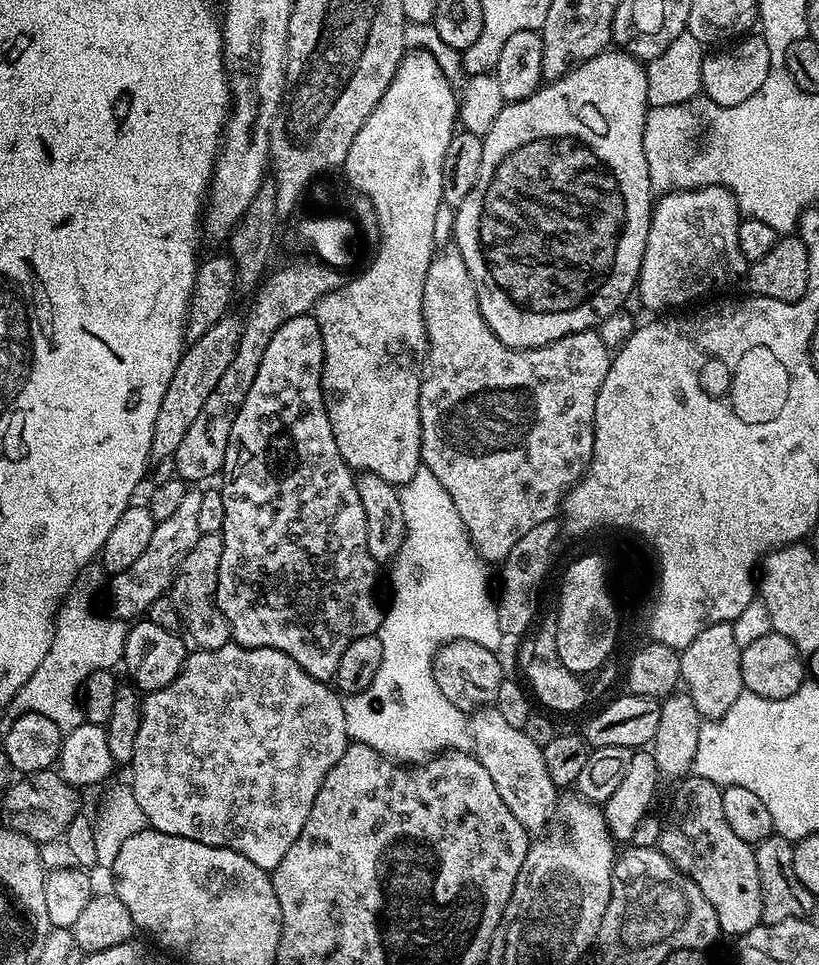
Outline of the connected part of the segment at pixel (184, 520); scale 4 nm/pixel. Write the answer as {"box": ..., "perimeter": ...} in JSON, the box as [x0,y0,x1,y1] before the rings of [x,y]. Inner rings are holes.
{"box":[110,490,202,622],"perimeter":[[[189,490],[186,498],[182,498],[178,510],[174,510],[174,514],[170,514],[170,518],[159,521],[154,535],[150,538],[150,546],[146,546],[146,551],[142,554],[142,558],[138,558],[138,562],[134,562],[134,566],[130,566],[126,570],[115,573],[110,580],[110,588],[112,584],[112,609],[111,615],[117,620],[125,622],[135,621],[137,618],[143,617],[144,612],[160,595],[167,593],[172,586],[172,580],[176,576],[176,571],[180,568],[180,564],[186,558],[186,554],[192,552],[194,542],[198,542],[201,532],[198,530],[198,509],[200,509],[202,498],[200,492]]]}

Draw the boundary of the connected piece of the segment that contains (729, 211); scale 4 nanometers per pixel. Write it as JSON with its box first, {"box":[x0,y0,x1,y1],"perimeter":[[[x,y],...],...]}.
{"box":[635,184,750,314],"perimeter":[[[709,184],[707,188],[690,188],[687,190],[673,190],[665,192],[655,201],[652,209],[652,221],[650,222],[650,234],[646,238],[646,250],[642,254],[642,266],[640,267],[640,277],[636,279],[635,295],[640,295],[640,304],[648,314],[664,314],[669,310],[680,310],[683,304],[688,304],[691,300],[700,300],[703,296],[708,296],[711,292],[720,292],[723,288],[728,288],[731,284],[736,284],[745,279],[748,274],[750,262],[742,254],[742,246],[738,246],[738,226],[742,219],[739,204],[737,204],[734,194],[728,188],[719,188],[716,184]]]}

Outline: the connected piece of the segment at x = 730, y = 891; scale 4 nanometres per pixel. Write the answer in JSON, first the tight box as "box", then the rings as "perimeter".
{"box":[658,774,764,938],"perimeter":[[[695,774],[683,777],[675,786],[676,793],[672,796],[672,809],[668,817],[662,820],[658,847],[662,855],[680,872],[685,872],[706,894],[706,902],[714,906],[718,914],[720,931],[725,937],[739,938],[754,930],[764,920],[764,899],[762,898],[762,882],[758,878],[758,862],[753,845],[742,842],[734,830],[730,830],[730,822],[726,822],[726,814],[722,810],[721,785],[710,782]]]}

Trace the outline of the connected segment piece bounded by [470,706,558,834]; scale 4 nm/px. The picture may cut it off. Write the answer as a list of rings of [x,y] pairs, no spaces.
[[[485,706],[471,713],[470,748],[480,764],[486,766],[486,774],[494,778],[498,794],[510,806],[510,814],[522,822],[529,834],[540,834],[536,832],[542,831],[558,812],[558,789],[546,774],[543,747],[531,741],[523,728],[510,726],[495,706]]]

